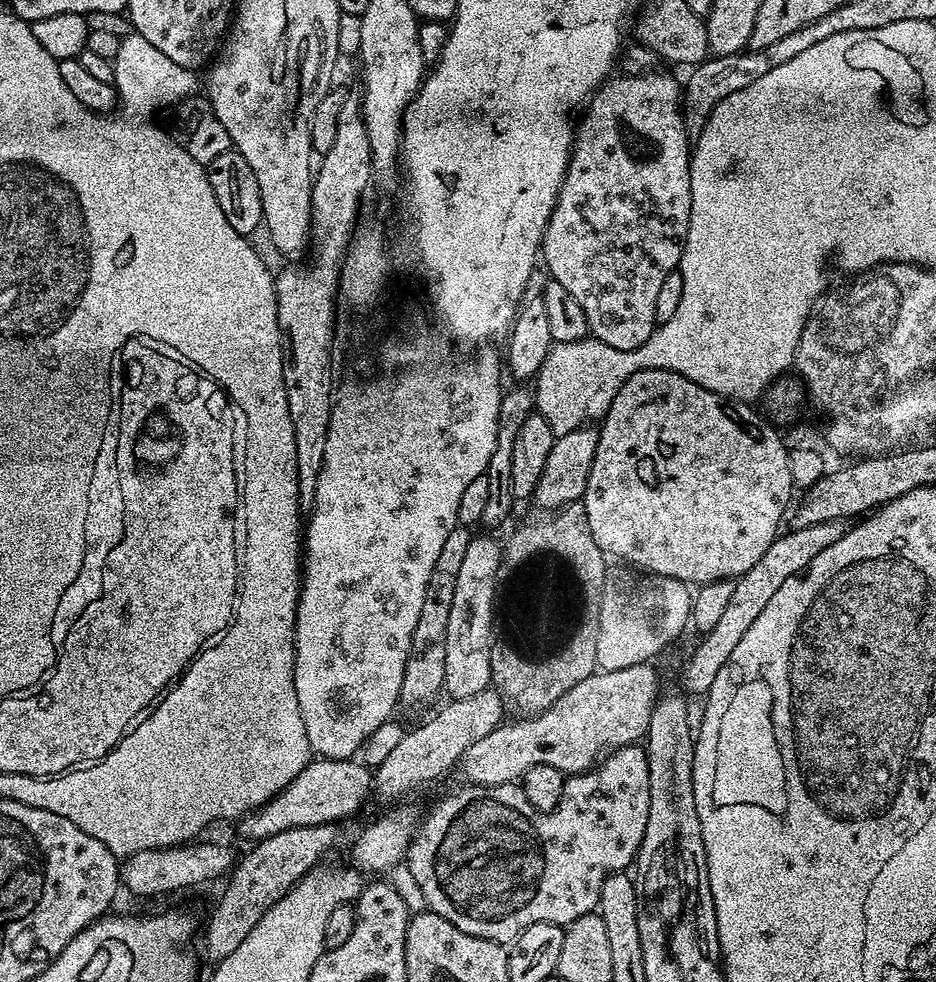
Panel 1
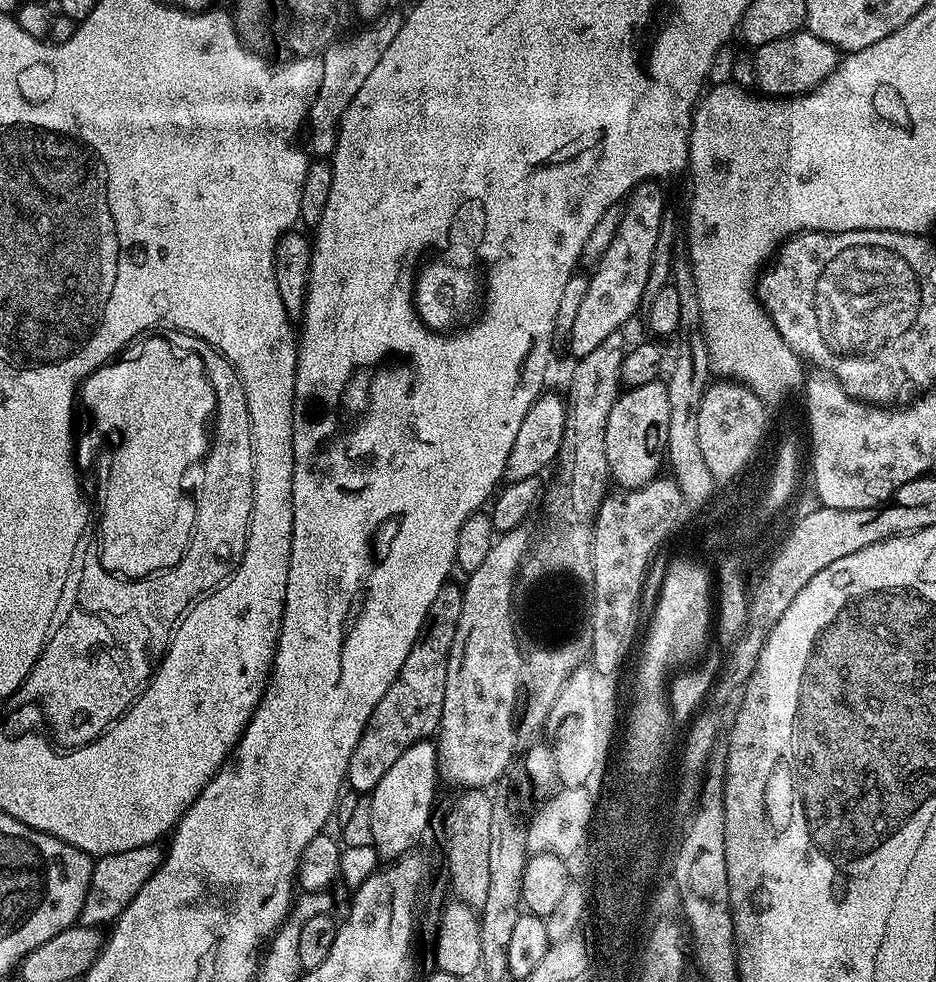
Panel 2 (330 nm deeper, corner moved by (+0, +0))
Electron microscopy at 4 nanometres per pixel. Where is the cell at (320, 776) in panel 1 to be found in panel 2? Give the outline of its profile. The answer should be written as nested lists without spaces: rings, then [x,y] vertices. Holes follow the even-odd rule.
[[[159,843],[147,844],[134,850],[122,850],[118,854],[99,857],[93,865],[91,886],[80,911],[79,923],[85,928],[94,928],[117,920],[128,903],[150,882],[153,874],[164,863],[165,853],[160,847]]]

